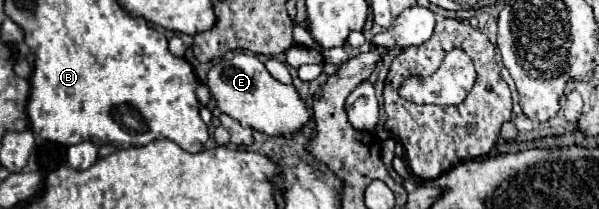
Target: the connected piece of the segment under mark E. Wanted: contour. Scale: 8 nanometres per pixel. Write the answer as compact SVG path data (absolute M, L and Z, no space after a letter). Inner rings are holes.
M238 51L232 59L220 59L208 71L206 85L222 113L266 135L294 135L310 119L310 113L296 89L292 85L278 83L252 53Z

